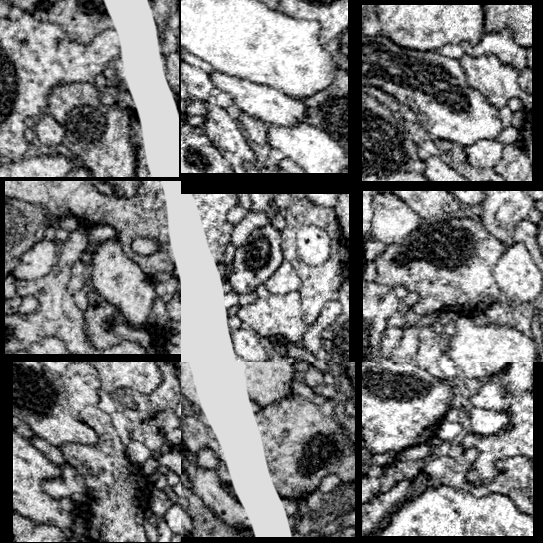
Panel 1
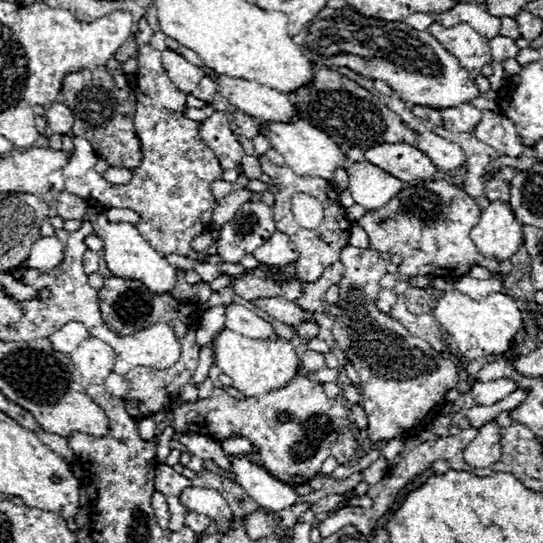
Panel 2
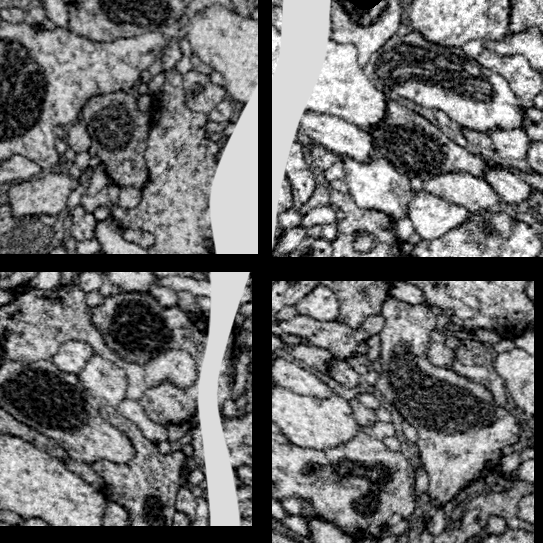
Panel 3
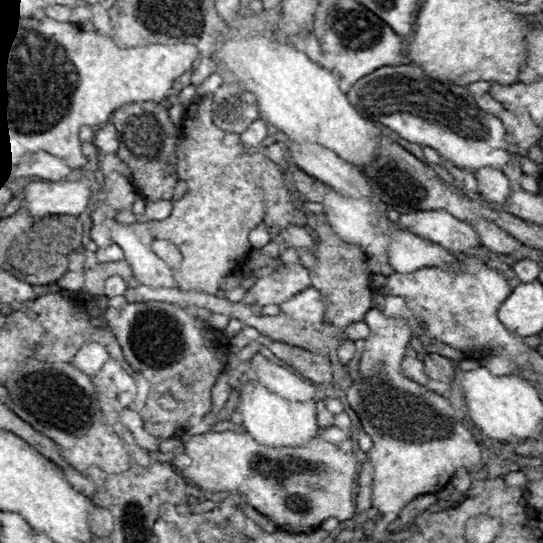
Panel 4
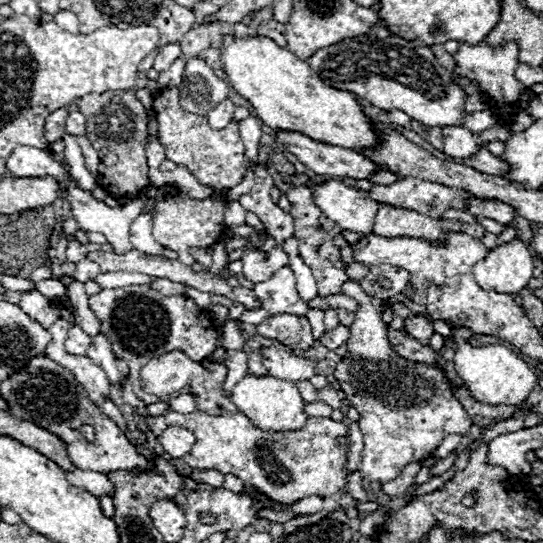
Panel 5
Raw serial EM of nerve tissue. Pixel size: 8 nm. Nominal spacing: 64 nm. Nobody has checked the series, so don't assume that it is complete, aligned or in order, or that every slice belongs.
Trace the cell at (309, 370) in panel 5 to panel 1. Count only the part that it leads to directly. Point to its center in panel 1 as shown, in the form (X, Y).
(245, 344)

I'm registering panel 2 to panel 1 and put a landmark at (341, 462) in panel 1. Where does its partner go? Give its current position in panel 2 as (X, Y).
(342, 443)

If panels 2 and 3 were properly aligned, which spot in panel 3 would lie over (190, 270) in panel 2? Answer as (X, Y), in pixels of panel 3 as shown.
(197, 292)

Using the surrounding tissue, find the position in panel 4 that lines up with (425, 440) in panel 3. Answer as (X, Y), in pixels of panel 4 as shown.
(378, 448)

